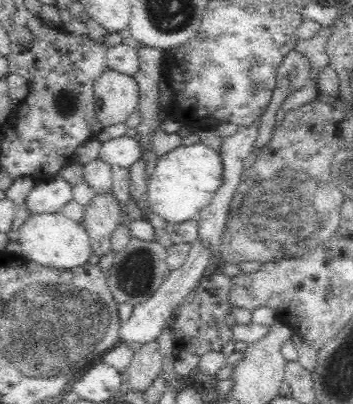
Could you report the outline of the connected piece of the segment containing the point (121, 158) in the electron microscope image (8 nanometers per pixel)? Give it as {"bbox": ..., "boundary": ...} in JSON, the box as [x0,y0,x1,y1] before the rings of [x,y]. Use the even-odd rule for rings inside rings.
{"bbox":[99,135,142,169],"boundary":[[[123,135],[102,142],[99,159],[111,166],[118,165],[129,169],[142,158],[142,152],[137,140]]]}

